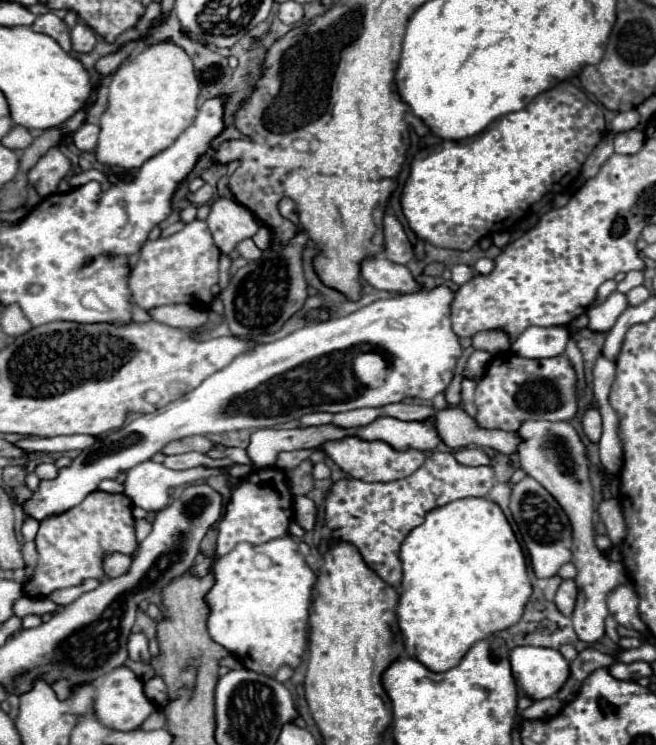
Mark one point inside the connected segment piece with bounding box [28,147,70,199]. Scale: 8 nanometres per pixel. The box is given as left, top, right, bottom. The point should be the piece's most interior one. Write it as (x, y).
(45, 177)

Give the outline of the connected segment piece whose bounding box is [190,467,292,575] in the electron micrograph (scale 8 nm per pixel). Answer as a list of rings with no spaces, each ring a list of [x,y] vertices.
[[[266,467],[266,469],[254,469],[246,479],[240,481],[238,489],[234,489],[232,499],[226,507],[224,517],[218,523],[218,543],[216,543],[216,557],[208,559],[202,553],[196,557],[194,567],[190,569],[196,575],[204,575],[210,569],[210,563],[218,557],[226,555],[234,545],[240,541],[248,541],[254,545],[266,543],[270,539],[288,535],[288,525],[292,521],[292,495],[286,487],[284,473],[278,467]]]

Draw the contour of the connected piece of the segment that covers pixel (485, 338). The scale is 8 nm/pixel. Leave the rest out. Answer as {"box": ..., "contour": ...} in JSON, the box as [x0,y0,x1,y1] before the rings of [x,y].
{"box":[472,331,510,353],"contour":[[[482,331],[472,337],[472,347],[488,353],[504,353],[510,349],[510,341],[502,331]]]}

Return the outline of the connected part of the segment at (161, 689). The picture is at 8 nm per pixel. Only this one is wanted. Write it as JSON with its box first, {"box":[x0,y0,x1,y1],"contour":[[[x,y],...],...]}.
{"box":[144,677,166,705],"contour":[[[160,677],[148,679],[148,681],[144,683],[144,691],[146,691],[146,695],[148,695],[154,703],[158,703],[158,705],[160,705],[160,701],[166,699],[166,685],[164,685],[164,681],[162,681]]]}

